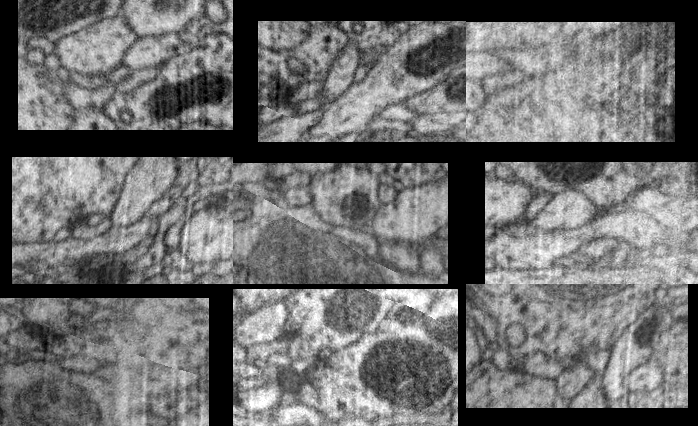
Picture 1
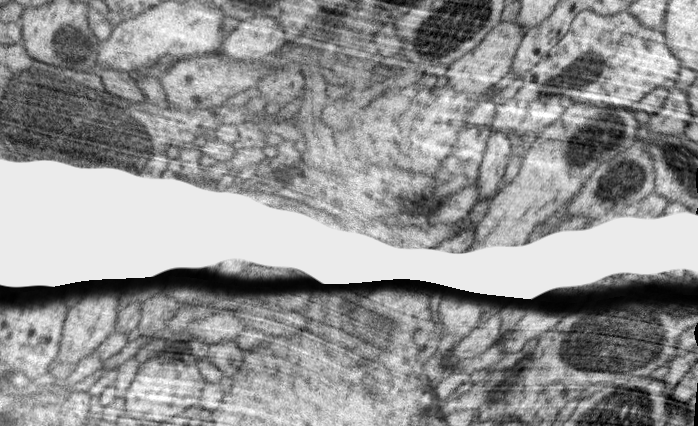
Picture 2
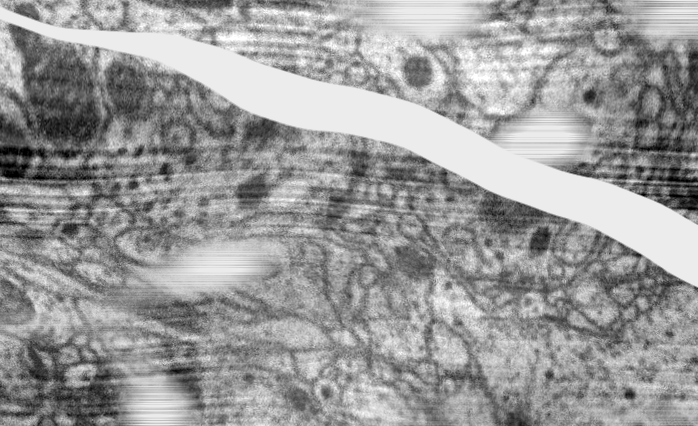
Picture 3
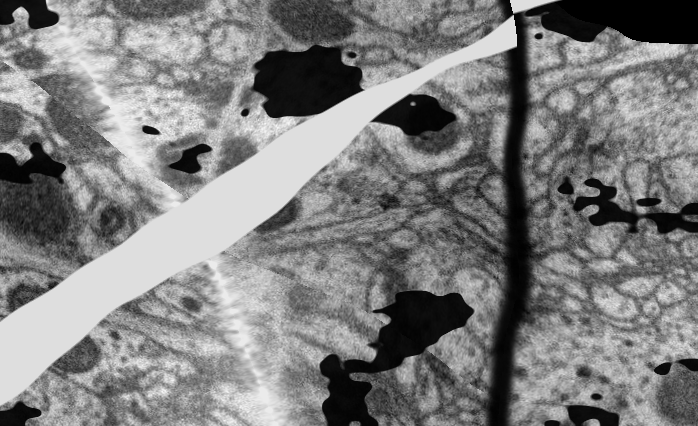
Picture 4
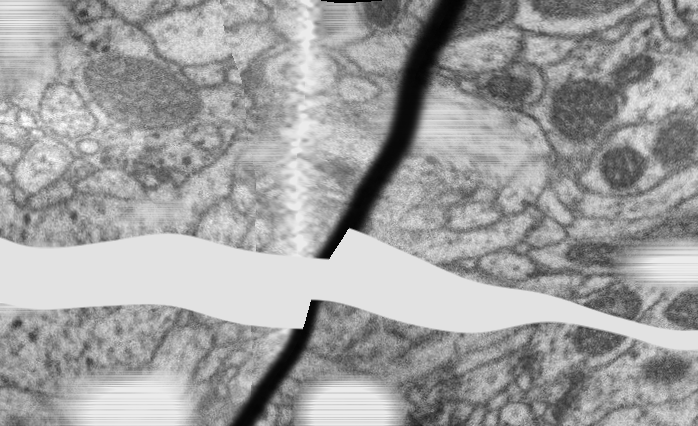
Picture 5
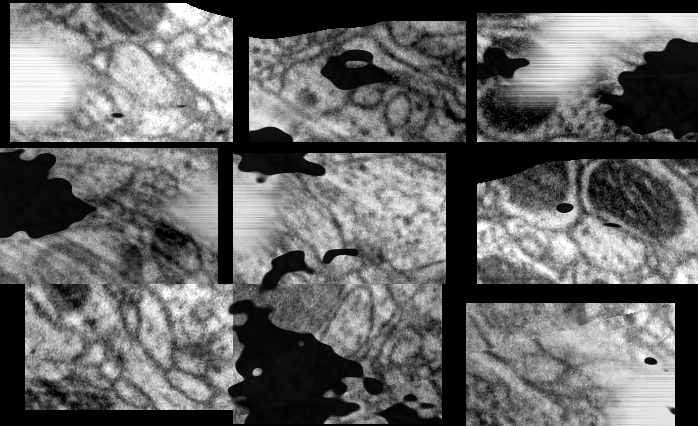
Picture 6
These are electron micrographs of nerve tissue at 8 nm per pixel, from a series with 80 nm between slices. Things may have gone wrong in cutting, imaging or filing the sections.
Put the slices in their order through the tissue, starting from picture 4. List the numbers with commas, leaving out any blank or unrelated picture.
4, 3, 5, 6, 1, 2

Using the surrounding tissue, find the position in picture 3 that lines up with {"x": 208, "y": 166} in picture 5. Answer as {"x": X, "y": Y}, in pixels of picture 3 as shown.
{"x": 452, "y": 277}

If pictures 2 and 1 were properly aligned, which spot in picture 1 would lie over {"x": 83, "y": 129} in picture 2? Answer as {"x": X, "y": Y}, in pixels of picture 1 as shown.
{"x": 329, "y": 272}

